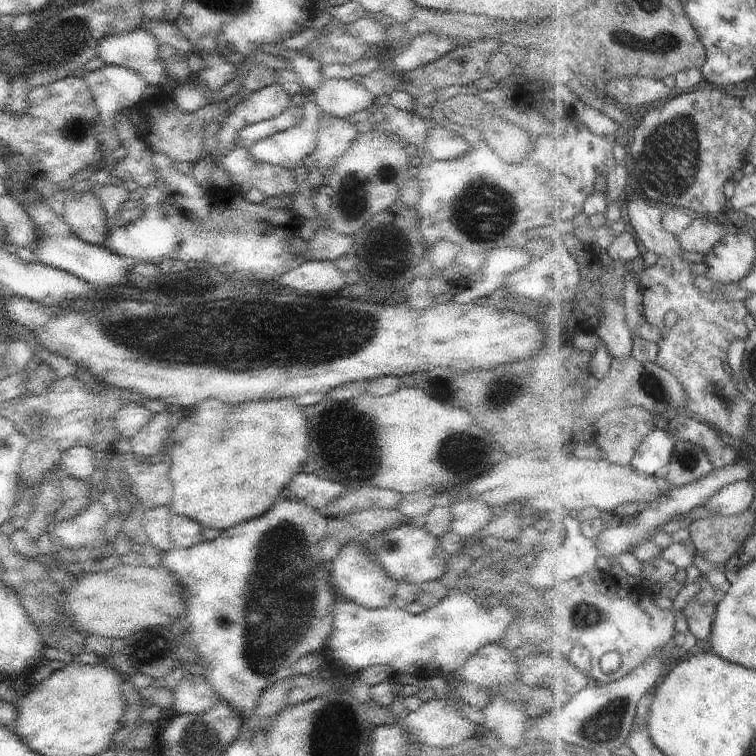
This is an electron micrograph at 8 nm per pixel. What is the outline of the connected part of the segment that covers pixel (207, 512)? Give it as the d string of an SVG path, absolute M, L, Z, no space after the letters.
M208 398L198 403L198 406L186 410L184 416L179 420L177 427L172 432L169 442L170 447L170 480L173 484L173 501L170 509L173 513L187 516L196 522L200 522L203 527L218 528L226 530L249 520L260 518L262 514L270 510L270 507L281 496L290 481L302 473L304 462L310 458L311 436L308 428L308 420L304 416L304 407L300 406L294 398L274 399L274 400L256 400L256 402L244 402L244 404L231 405L220 402L219 400Z

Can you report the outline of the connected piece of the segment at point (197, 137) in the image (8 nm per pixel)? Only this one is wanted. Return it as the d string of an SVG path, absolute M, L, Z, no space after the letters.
M156 95L141 101L136 108L141 118L140 126L136 129L137 135L152 152L166 154L175 162L200 162L208 156L208 148L203 143L204 129L210 122L216 122L222 128L233 111L234 102L236 99L222 100L194 112L184 112L173 99L162 100Z

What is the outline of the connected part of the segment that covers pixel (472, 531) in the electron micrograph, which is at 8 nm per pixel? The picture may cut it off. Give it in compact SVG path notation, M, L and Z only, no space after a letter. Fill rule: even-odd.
M462 499L451 504L452 531L462 539L481 534L493 520L493 508L482 500Z

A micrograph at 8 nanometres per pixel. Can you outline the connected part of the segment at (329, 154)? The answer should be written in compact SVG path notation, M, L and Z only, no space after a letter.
M324 112L316 134L318 148L312 154L320 166L319 169L326 173L328 166L336 165L342 154L346 154L346 150L356 142L358 134L354 123Z

